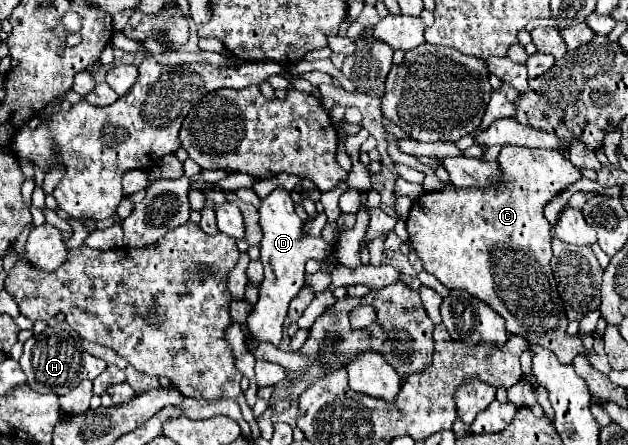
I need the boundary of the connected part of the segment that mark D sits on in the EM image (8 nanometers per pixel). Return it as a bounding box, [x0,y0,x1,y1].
[247,188,333,346]

